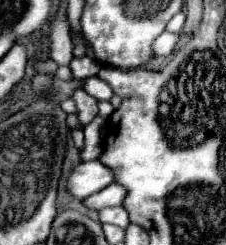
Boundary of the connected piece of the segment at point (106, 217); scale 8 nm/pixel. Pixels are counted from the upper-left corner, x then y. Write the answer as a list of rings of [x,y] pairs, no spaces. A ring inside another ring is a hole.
[[[108,207],[100,211],[100,223],[112,223],[124,229],[130,221],[128,221],[128,213],[124,207]]]

